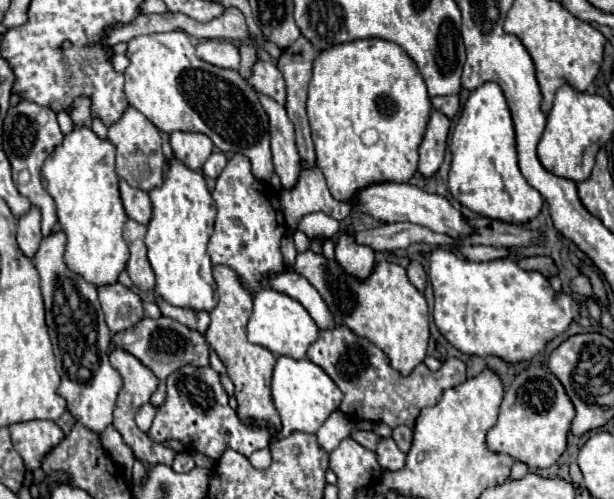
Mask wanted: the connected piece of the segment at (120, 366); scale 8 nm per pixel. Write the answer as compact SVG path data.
M112 352L110 356L110 364L118 370L120 378L122 378L122 388L118 392L118 400L116 400L116 408L114 408L114 422L112 426L120 432L122 440L132 448L134 456L144 462L144 464L166 464L170 466L174 460L174 450L172 448L164 448L162 444L152 444L152 440L148 440L148 436L136 426L134 422L134 414L136 410L150 400L150 396L156 392L158 388L158 380L156 376L152 376L152 372L148 372L148 368L144 368L144 364L140 364L140 360L136 360L134 356L128 356L128 352Z

